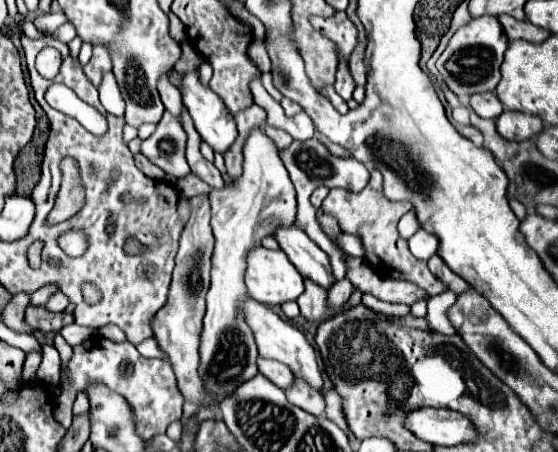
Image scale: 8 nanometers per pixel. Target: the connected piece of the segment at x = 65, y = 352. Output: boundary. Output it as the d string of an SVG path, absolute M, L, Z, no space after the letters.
M56 333L56 337L54 337L54 347L58 349L60 359L62 359L62 365L66 367L68 361L70 361L70 357L72 357L72 347L70 347L70 345L62 339L62 335L58 335L58 333Z

